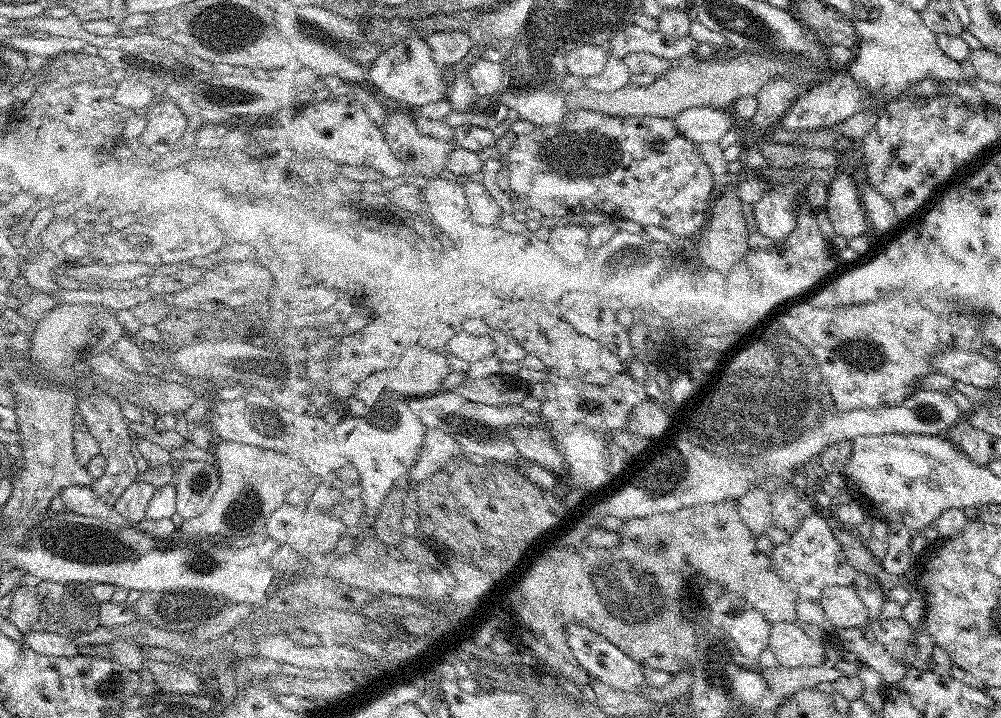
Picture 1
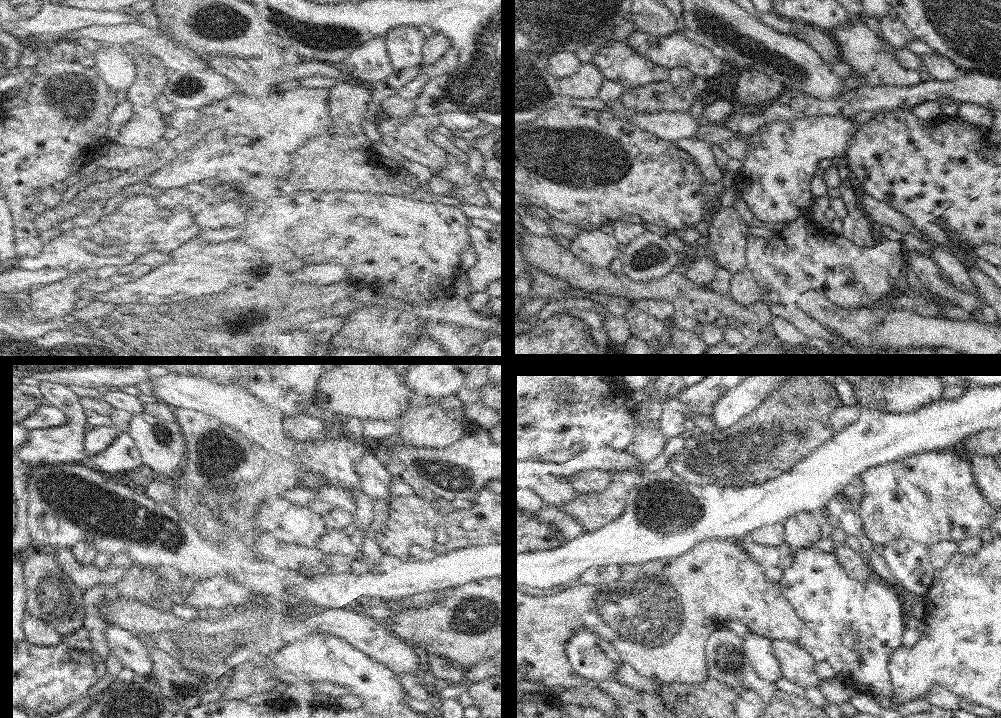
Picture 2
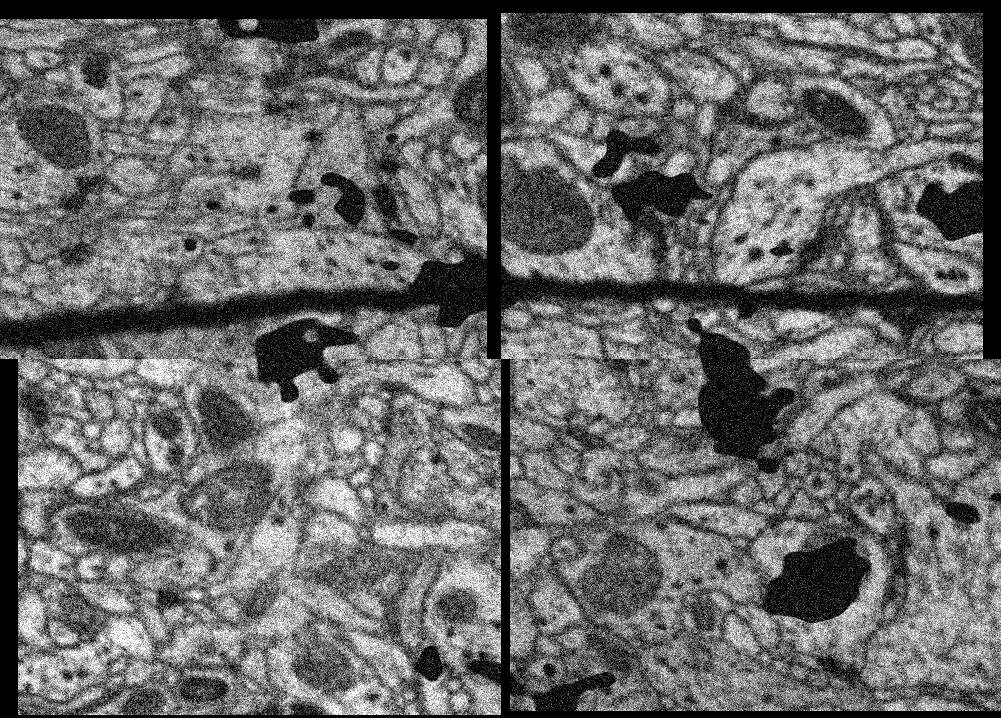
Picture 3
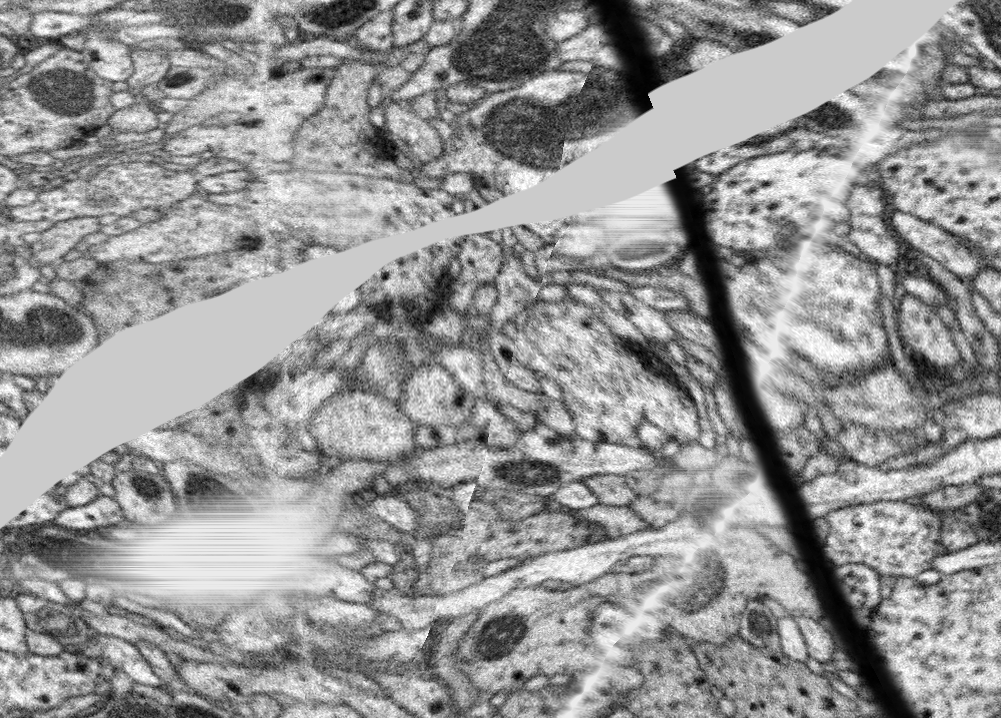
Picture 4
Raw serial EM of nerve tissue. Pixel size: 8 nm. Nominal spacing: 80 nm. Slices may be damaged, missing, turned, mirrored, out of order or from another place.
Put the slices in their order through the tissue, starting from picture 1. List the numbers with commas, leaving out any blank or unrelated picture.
1, 2, 4, 3

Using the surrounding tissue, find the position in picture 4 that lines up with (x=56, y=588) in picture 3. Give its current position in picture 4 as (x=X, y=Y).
(x=36, y=606)

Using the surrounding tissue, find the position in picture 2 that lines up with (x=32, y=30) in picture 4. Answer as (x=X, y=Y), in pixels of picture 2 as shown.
(x=39, y=28)

